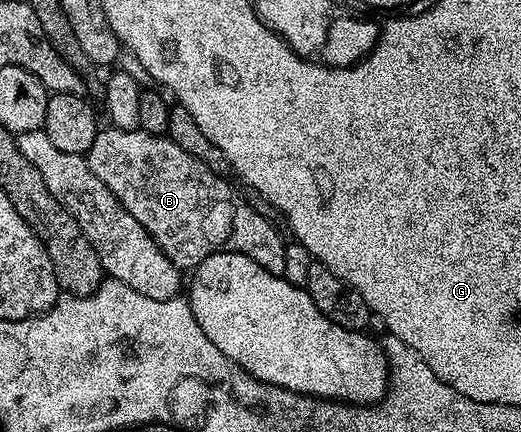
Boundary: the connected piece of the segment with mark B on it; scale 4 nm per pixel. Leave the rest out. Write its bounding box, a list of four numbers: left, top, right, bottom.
[85,128,287,275]

